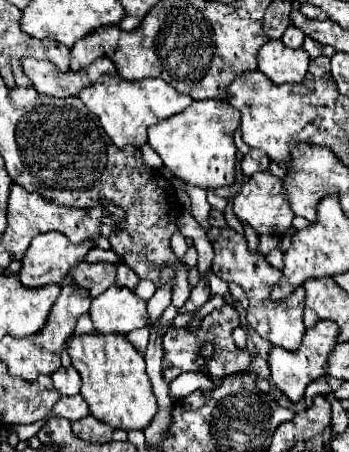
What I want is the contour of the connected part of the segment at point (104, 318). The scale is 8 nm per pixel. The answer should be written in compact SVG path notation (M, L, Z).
M113 284L101 296L97 296L91 304L91 318L97 332L121 332L127 334L131 330L147 326L147 308L145 300L141 300L133 290Z

